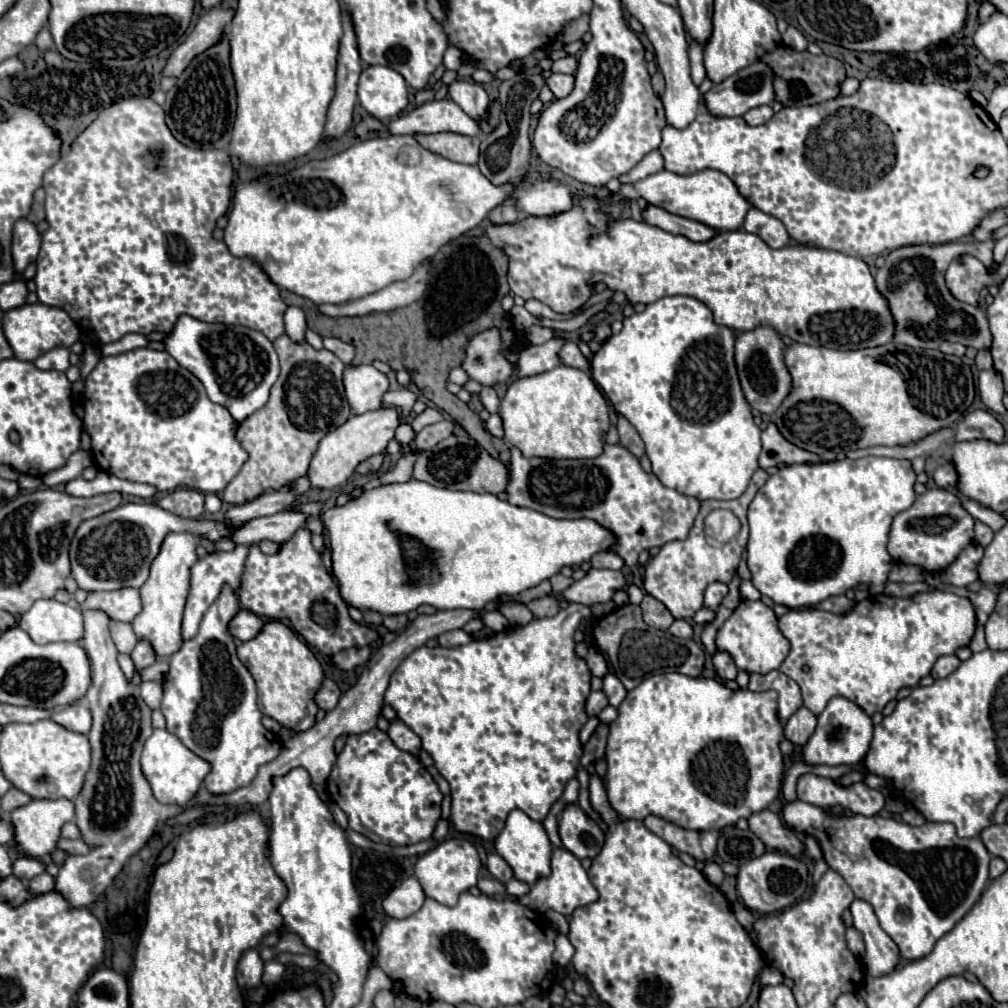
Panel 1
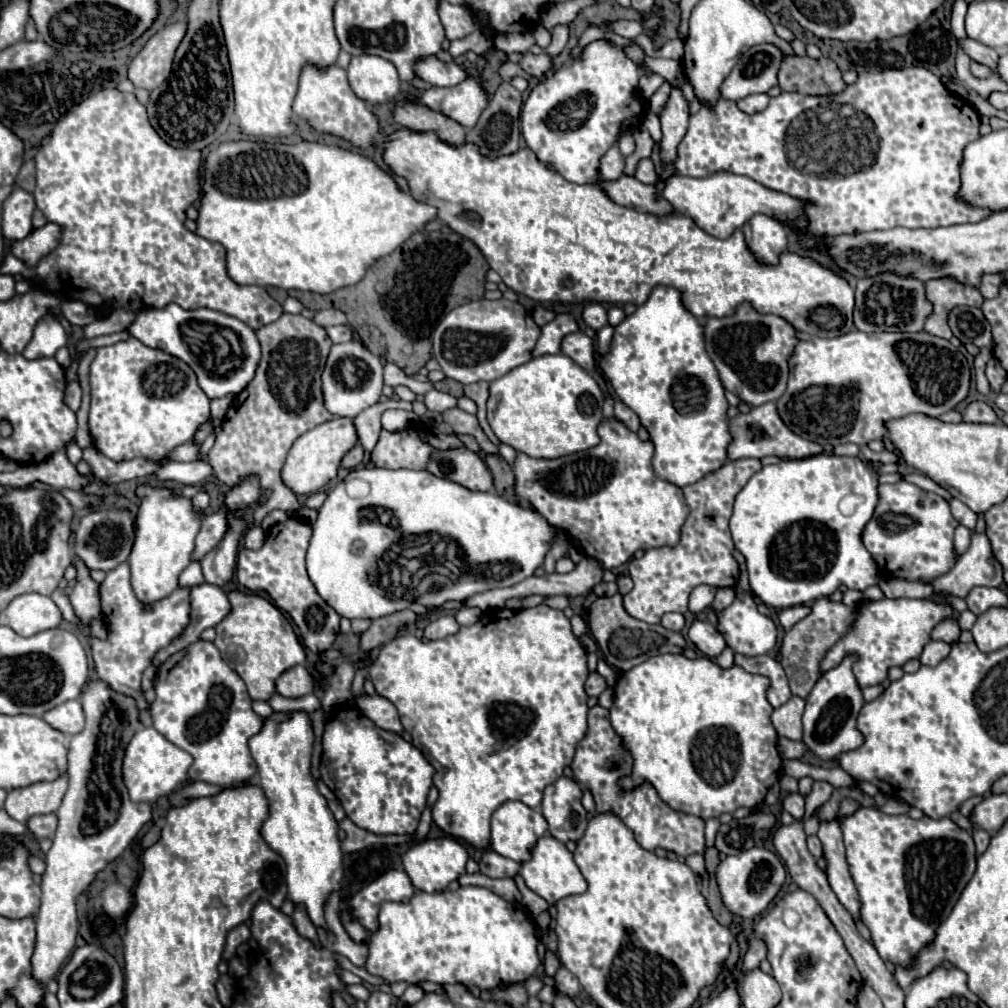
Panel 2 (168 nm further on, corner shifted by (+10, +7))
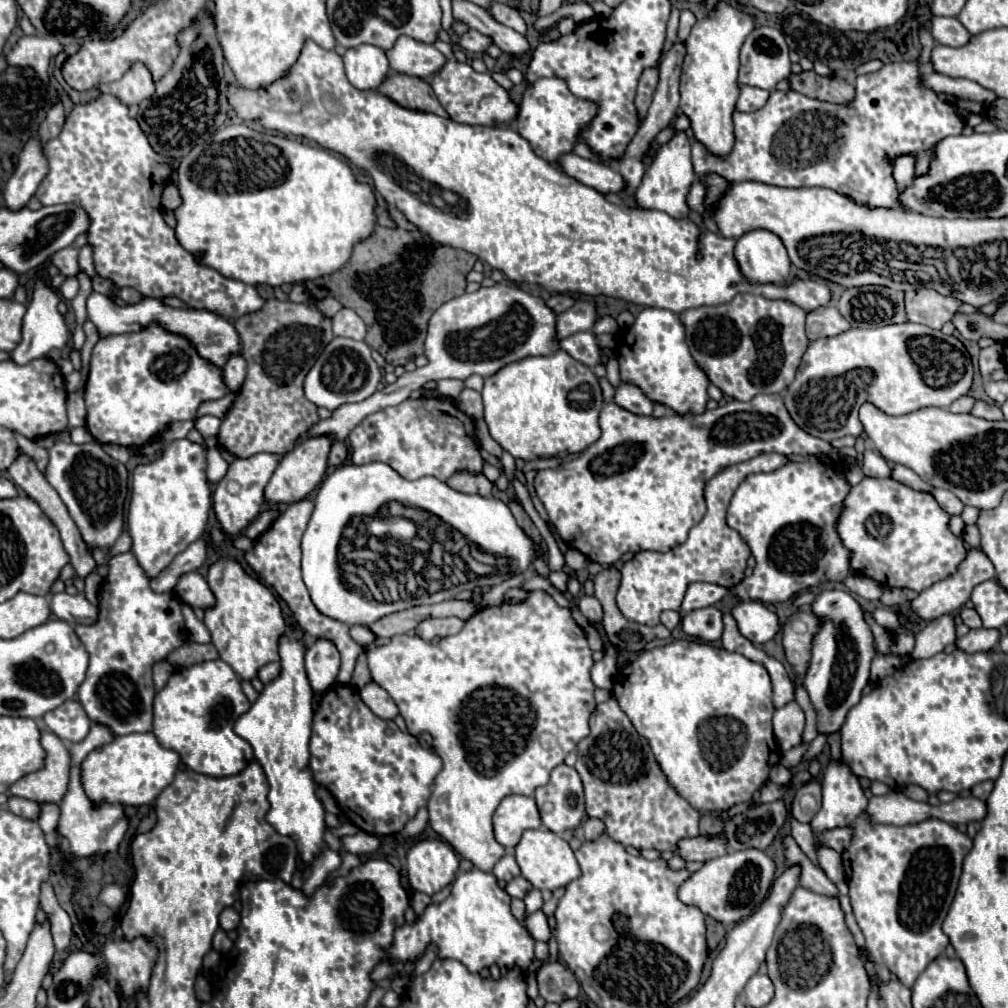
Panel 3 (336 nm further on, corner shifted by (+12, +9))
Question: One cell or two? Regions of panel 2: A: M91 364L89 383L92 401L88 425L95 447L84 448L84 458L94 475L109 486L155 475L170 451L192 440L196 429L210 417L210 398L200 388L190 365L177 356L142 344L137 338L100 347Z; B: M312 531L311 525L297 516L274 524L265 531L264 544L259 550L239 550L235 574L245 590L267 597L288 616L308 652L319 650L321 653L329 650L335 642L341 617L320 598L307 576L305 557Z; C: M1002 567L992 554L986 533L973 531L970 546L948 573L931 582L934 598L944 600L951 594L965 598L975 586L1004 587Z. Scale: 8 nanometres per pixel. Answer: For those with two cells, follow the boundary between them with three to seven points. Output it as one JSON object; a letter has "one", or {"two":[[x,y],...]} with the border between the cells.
{"A":{"two":[[94,447],[115,461],[142,456],[163,462]]},"B":"one","C":"one"}

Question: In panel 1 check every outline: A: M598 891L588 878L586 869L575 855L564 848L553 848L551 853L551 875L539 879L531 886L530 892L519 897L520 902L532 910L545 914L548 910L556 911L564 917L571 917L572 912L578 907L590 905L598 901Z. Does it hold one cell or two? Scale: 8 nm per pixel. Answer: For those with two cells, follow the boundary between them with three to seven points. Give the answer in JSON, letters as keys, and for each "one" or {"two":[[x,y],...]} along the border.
{"A":"one"}

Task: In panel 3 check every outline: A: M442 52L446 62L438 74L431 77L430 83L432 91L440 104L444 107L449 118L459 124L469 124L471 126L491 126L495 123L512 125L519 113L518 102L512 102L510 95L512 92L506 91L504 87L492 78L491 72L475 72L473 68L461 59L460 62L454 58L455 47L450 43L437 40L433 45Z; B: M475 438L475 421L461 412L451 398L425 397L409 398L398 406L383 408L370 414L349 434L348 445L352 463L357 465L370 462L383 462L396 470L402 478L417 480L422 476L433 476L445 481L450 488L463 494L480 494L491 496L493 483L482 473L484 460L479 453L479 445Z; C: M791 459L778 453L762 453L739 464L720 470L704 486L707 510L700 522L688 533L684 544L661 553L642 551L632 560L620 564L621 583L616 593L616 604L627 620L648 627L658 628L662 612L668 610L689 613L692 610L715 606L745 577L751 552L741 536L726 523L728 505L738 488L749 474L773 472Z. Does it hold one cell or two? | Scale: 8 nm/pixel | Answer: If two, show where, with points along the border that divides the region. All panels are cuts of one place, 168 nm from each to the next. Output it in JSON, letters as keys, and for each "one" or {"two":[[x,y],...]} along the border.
{"A":"one","B":{"two":[[481,473],[460,469],[444,480]]},"C":{"two":[[730,589],[717,583],[694,581],[686,589],[680,606],[681,610]]}}

